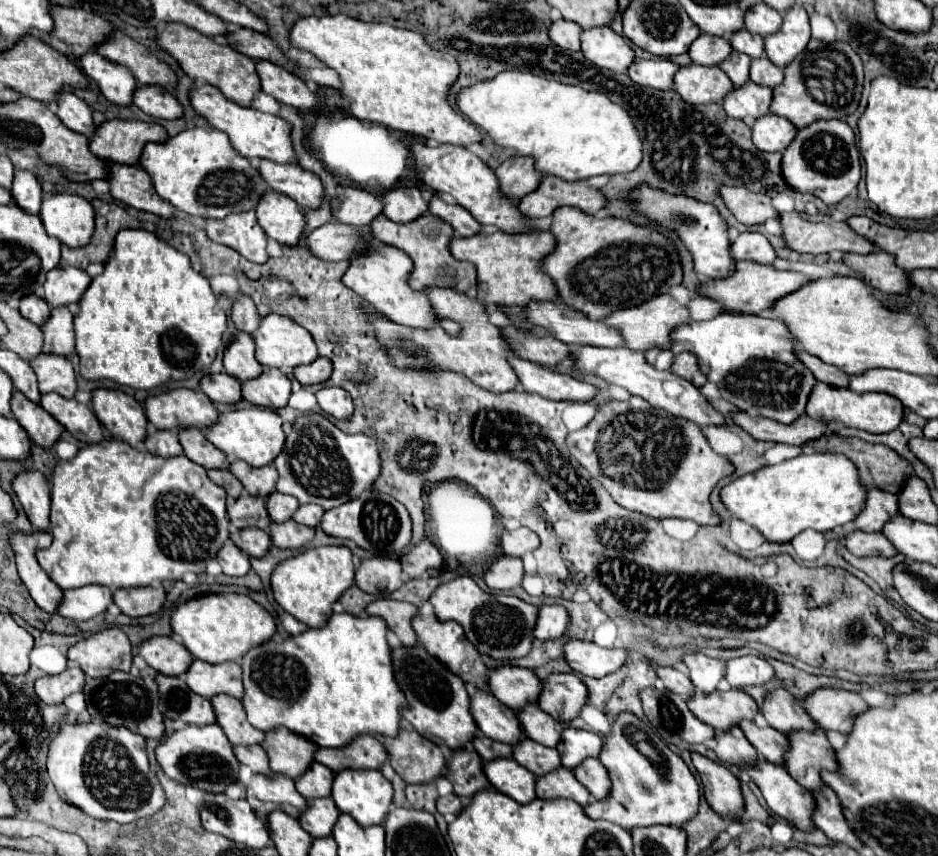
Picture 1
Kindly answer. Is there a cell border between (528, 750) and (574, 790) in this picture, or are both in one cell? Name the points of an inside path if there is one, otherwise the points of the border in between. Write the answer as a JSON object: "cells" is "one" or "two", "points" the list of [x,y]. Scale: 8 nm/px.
{"cells":"two","points":[[537,778],[541,777],[542,775],[546,775],[546,773],[550,773],[550,771],[558,770],[558,767],[561,766]]}

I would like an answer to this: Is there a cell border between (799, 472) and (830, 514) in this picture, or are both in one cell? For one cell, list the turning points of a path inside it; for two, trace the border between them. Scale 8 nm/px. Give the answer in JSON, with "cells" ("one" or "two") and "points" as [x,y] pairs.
{"cells":"one","points":[[821,490]]}

